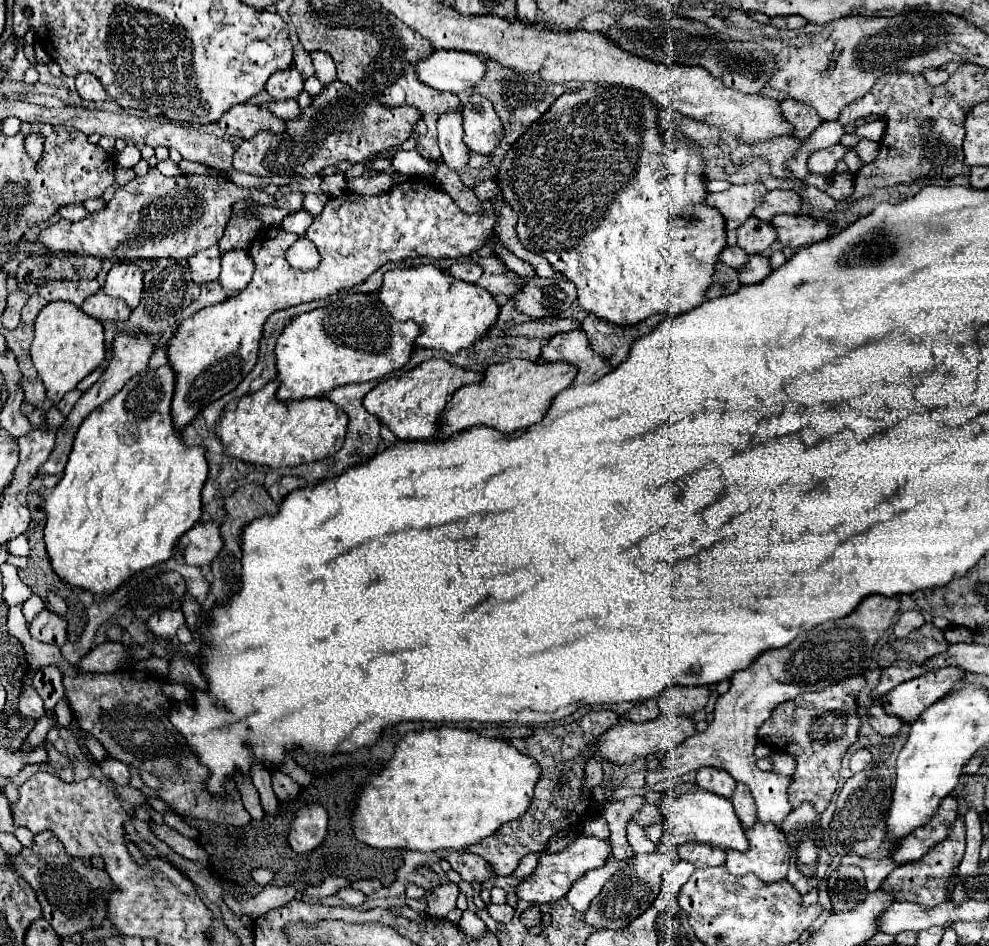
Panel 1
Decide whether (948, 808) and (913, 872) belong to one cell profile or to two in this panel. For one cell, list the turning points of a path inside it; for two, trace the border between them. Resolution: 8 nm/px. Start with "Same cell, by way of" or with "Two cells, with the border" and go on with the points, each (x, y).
Two cells, with the border (895, 867), (920, 860), (929, 851), (929, 848), (945, 840), (946, 835), (948, 835), (948, 827), (955, 821), (957, 814), (960, 812)

